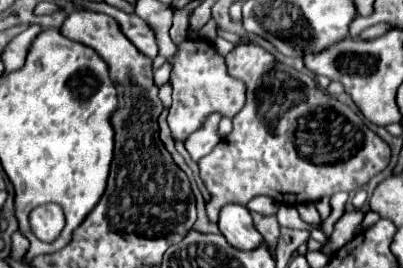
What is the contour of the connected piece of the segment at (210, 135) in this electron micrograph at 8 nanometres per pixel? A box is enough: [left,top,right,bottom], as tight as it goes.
[184,112,222,161]

